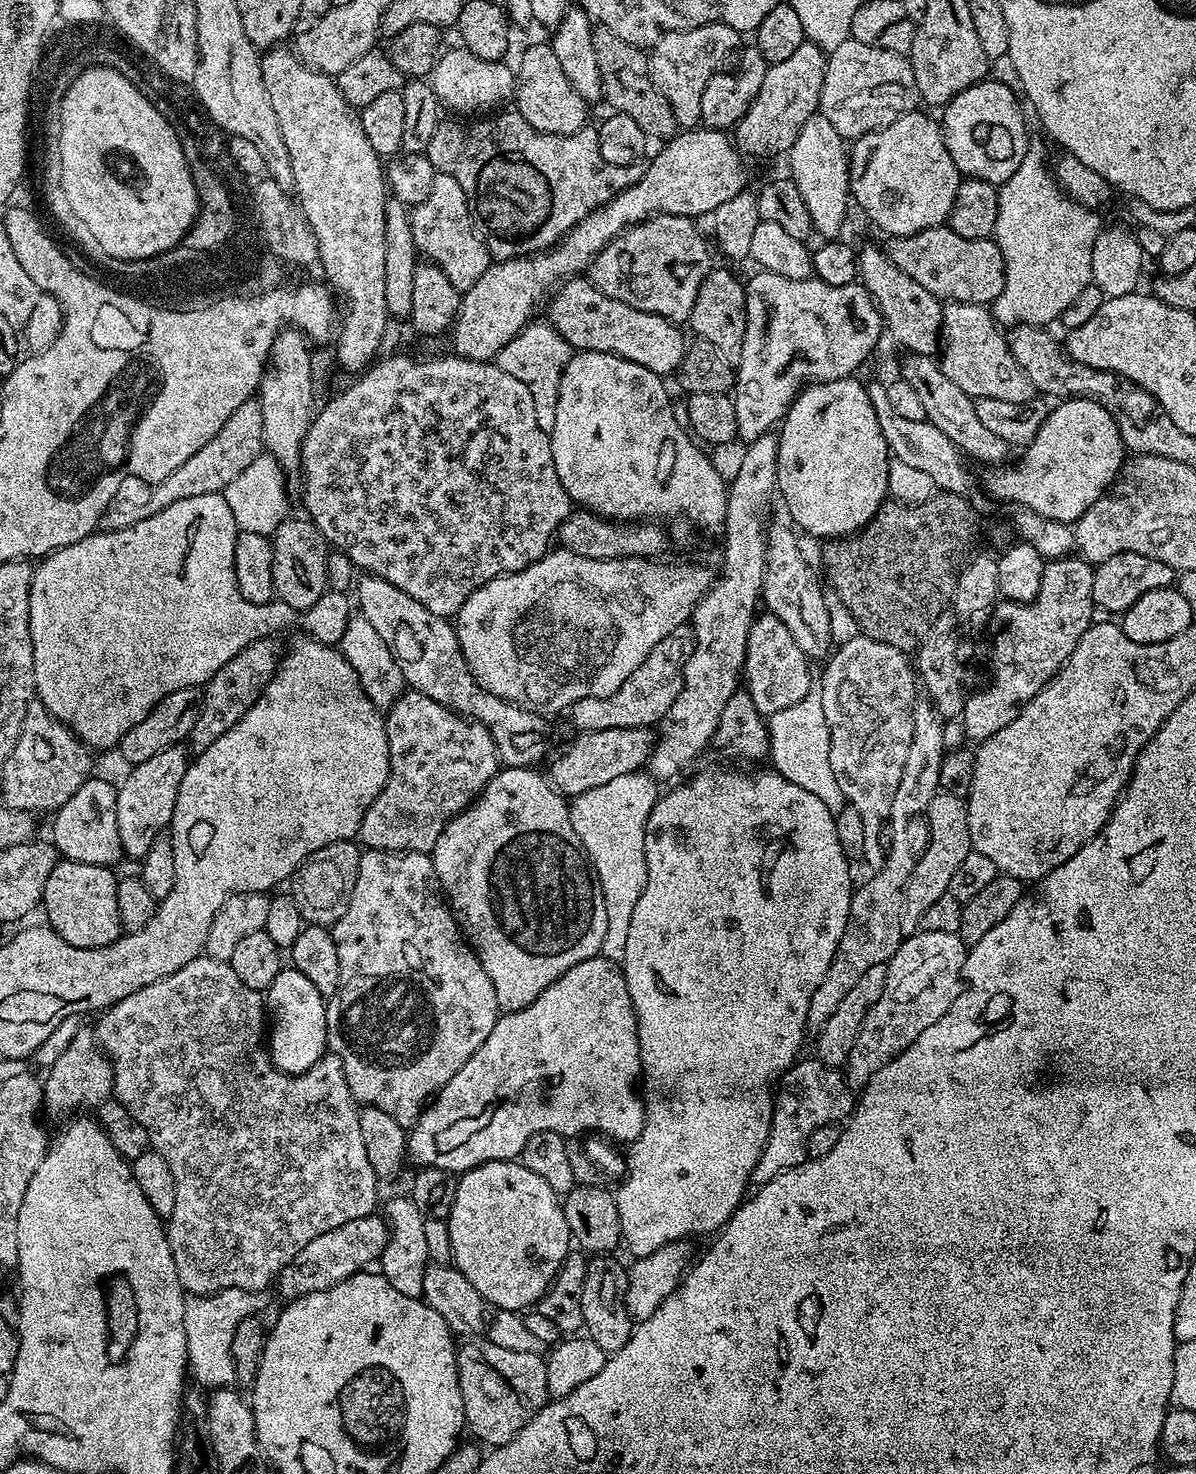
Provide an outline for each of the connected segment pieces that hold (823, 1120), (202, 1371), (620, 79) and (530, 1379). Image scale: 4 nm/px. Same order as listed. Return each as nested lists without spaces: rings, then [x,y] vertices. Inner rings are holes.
[[[815,1058],[803,1060],[784,1073],[775,1093],[770,1134],[752,1171],[753,1185],[765,1184],[778,1174],[797,1168],[803,1160],[808,1159],[808,1139],[814,1130],[818,1130],[818,1126],[847,1121],[852,1114],[854,1090],[845,1082],[843,1071],[826,1066]]]
[[[231,1288],[216,1292],[212,1296],[189,1295],[183,1306],[183,1326],[186,1328],[186,1340],[188,1348],[188,1360],[191,1379],[195,1379],[200,1385],[215,1390],[217,1388],[229,1387],[236,1378],[234,1374],[233,1355],[230,1353],[230,1345],[234,1342],[234,1333],[238,1330],[238,1323],[242,1318],[263,1313],[263,1308],[267,1306],[267,1295],[264,1292],[247,1292]]]
[[[599,26],[593,27],[594,54],[598,57],[598,74],[602,78],[602,100],[609,104],[612,112],[626,114],[626,118],[634,118],[638,126],[649,138],[667,141],[676,135],[678,125],[670,104],[664,95],[654,86],[652,77],[648,75],[648,56],[645,49],[626,42],[614,34],[614,30],[606,30]]]
[[[487,1338],[465,1339],[456,1349],[456,1369],[467,1431],[472,1431],[481,1445],[499,1446],[510,1442],[550,1399],[546,1386],[547,1365],[547,1359],[541,1354],[505,1350]]]

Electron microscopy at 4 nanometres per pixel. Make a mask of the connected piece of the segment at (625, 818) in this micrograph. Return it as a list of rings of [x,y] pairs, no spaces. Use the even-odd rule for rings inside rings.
[[[647,771],[622,774],[586,794],[571,797],[570,822],[582,842],[602,886],[602,902],[606,902],[606,934],[600,955],[607,960],[623,961],[630,935],[630,917],[634,905],[646,886],[646,834],[644,827],[658,799],[657,781]]]

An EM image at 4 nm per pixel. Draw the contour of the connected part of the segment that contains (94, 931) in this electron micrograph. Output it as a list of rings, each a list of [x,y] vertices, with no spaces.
[[[61,859],[50,870],[42,893],[42,912],[48,915],[47,923],[70,946],[97,948],[110,946],[122,935],[116,893],[117,873],[111,867],[94,866],[90,862]]]

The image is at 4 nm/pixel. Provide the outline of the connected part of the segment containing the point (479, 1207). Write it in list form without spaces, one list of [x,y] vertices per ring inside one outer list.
[[[511,1160],[479,1164],[463,1173],[456,1181],[454,1206],[447,1221],[454,1267],[496,1310],[523,1313],[539,1305],[570,1251],[570,1235],[561,1197],[550,1190],[550,1186],[546,1186],[538,1174],[530,1174],[530,1170]]]

